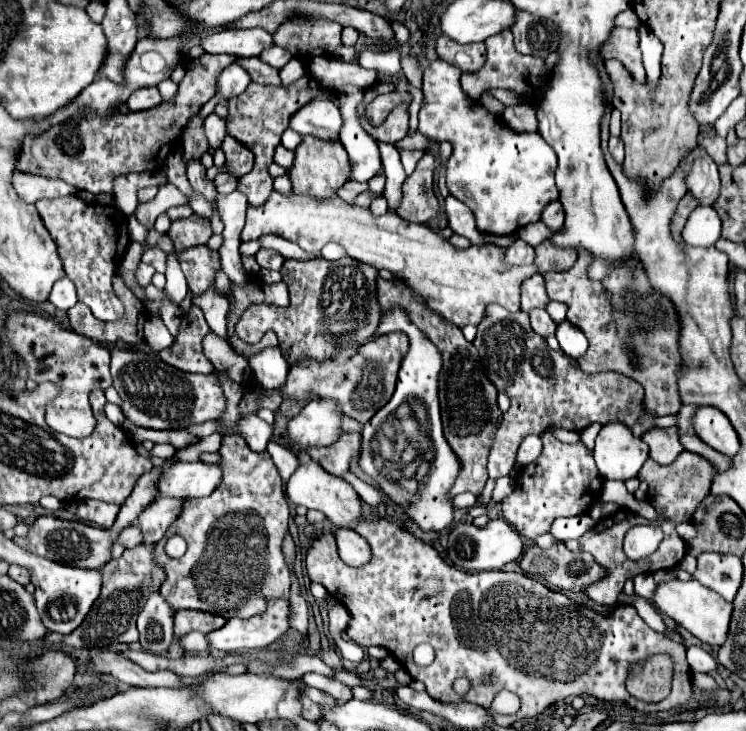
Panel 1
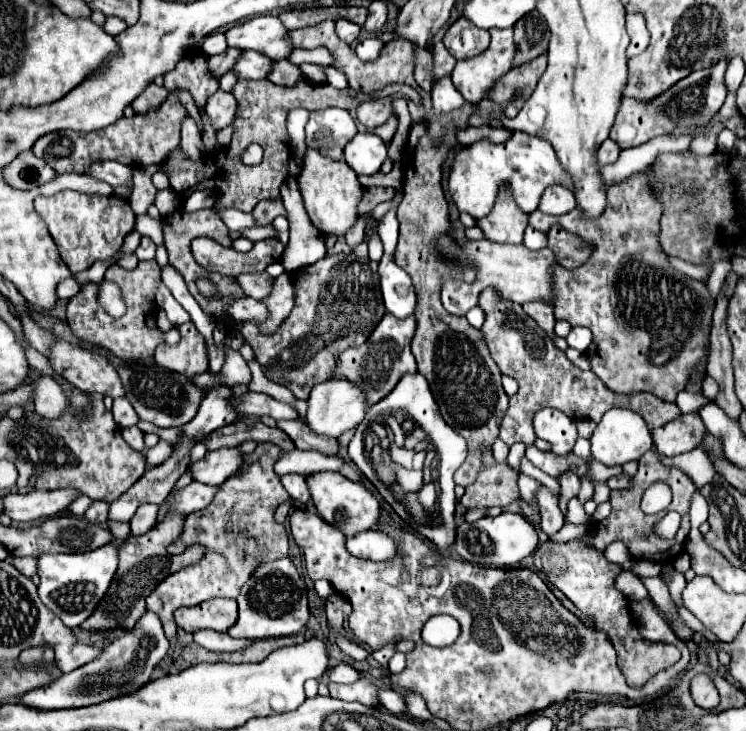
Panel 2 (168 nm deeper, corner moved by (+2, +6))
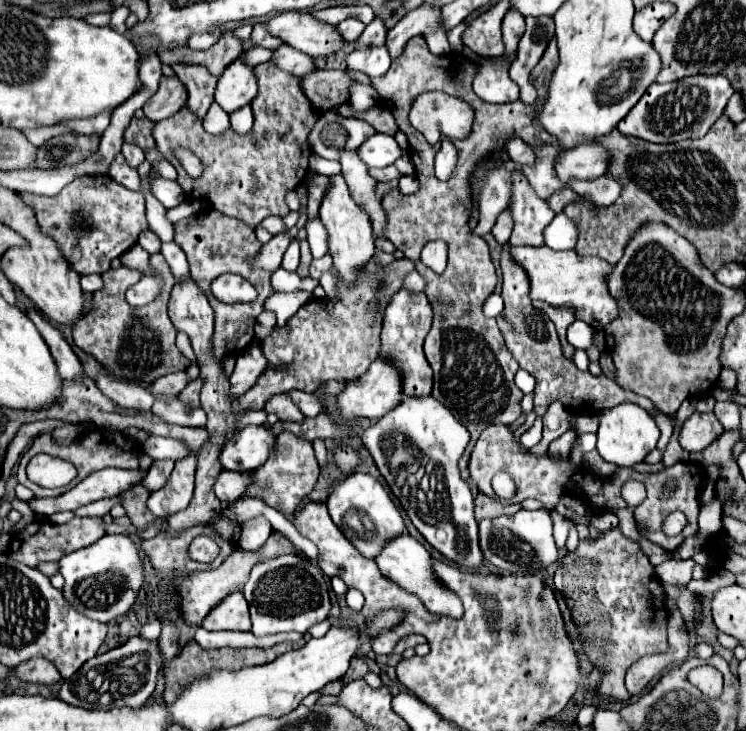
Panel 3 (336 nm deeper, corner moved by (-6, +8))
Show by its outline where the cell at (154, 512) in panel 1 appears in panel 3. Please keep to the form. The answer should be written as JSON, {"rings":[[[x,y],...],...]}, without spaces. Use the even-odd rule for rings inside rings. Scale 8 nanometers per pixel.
{"rings":[[[222,472],[218,478],[216,478],[216,484],[214,484],[214,494],[220,502],[234,502],[238,500],[246,486],[250,484],[250,474],[244,472]]]}

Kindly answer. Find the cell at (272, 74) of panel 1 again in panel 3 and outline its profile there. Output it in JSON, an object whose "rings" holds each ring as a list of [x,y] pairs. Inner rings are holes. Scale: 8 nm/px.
{"rings":[[[316,70],[300,78],[300,86],[318,112],[326,112],[348,102],[350,78],[344,70]]]}

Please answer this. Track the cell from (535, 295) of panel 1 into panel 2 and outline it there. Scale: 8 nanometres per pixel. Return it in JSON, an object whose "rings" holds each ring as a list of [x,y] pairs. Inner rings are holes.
{"rings":[[[526,302],[524,306],[524,312],[528,316],[532,316],[540,328],[544,328],[548,332],[550,338],[556,338],[554,336],[554,324],[556,324],[556,318],[554,318],[554,310],[550,304],[544,304],[544,302]]]}

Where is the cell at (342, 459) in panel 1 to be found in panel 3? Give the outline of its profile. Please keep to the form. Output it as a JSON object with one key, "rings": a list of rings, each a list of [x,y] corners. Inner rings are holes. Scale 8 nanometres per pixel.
{"rings":[[[278,394],[278,396],[272,396],[266,406],[264,406],[266,412],[274,412],[278,414],[278,418],[282,422],[304,422],[304,414],[294,406],[294,402],[286,396],[286,394]]]}

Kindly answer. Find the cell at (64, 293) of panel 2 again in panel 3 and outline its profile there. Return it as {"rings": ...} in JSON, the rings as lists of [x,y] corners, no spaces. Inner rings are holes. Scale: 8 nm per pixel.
{"rings":[[[90,274],[90,276],[82,276],[80,278],[80,286],[84,292],[96,292],[102,286],[102,278],[98,274]]]}

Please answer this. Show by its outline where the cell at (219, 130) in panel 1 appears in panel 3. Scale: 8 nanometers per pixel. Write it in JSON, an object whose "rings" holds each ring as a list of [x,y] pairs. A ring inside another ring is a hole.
{"rings":[[[234,60],[218,78],[216,102],[224,112],[232,114],[234,110],[248,106],[256,96],[256,90],[258,86],[252,68],[244,66],[240,60]]]}

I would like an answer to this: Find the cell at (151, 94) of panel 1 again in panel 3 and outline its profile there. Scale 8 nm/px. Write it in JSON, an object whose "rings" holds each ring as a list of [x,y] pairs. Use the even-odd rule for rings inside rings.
{"rings":[[[162,76],[158,92],[144,104],[144,114],[152,122],[160,122],[164,118],[170,118],[186,104],[186,88],[180,84],[180,80]]]}

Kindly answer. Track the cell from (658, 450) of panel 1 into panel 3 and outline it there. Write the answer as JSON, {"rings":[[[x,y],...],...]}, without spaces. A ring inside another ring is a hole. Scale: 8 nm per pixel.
{"rings":[[[694,412],[680,430],[678,442],[686,452],[700,452],[708,444],[712,444],[724,432],[722,424],[714,414]]]}

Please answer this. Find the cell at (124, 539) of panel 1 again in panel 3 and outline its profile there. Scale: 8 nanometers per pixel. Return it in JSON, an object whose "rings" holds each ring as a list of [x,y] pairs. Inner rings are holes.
{"rings":[[[196,454],[178,460],[164,488],[150,494],[148,510],[156,518],[168,518],[174,512],[184,510],[192,500],[194,472],[196,472]]]}

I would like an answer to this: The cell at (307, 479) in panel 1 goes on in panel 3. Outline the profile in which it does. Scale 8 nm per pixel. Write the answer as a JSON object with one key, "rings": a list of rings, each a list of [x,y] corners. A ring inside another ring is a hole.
{"rings":[[[350,474],[348,478],[340,480],[334,490],[330,492],[326,500],[328,512],[334,520],[334,524],[342,530],[342,534],[366,556],[366,558],[376,558],[378,550],[382,544],[406,530],[404,520],[392,502],[390,494],[384,490],[384,486],[372,478],[370,474]]]}

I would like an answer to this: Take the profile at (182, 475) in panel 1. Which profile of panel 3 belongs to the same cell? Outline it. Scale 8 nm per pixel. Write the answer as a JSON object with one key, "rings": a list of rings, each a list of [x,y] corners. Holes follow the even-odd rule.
{"rings":[[[246,426],[224,444],[220,466],[228,472],[252,472],[266,462],[272,452],[274,436],[266,426]]]}

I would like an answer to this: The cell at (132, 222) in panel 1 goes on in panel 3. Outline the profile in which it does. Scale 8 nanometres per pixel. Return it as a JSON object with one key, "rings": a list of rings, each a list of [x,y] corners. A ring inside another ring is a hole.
{"rings":[[[144,230],[144,232],[140,234],[140,238],[138,238],[138,244],[140,244],[148,254],[156,254],[156,252],[160,252],[160,248],[162,248],[160,238],[158,238],[152,230]]]}

